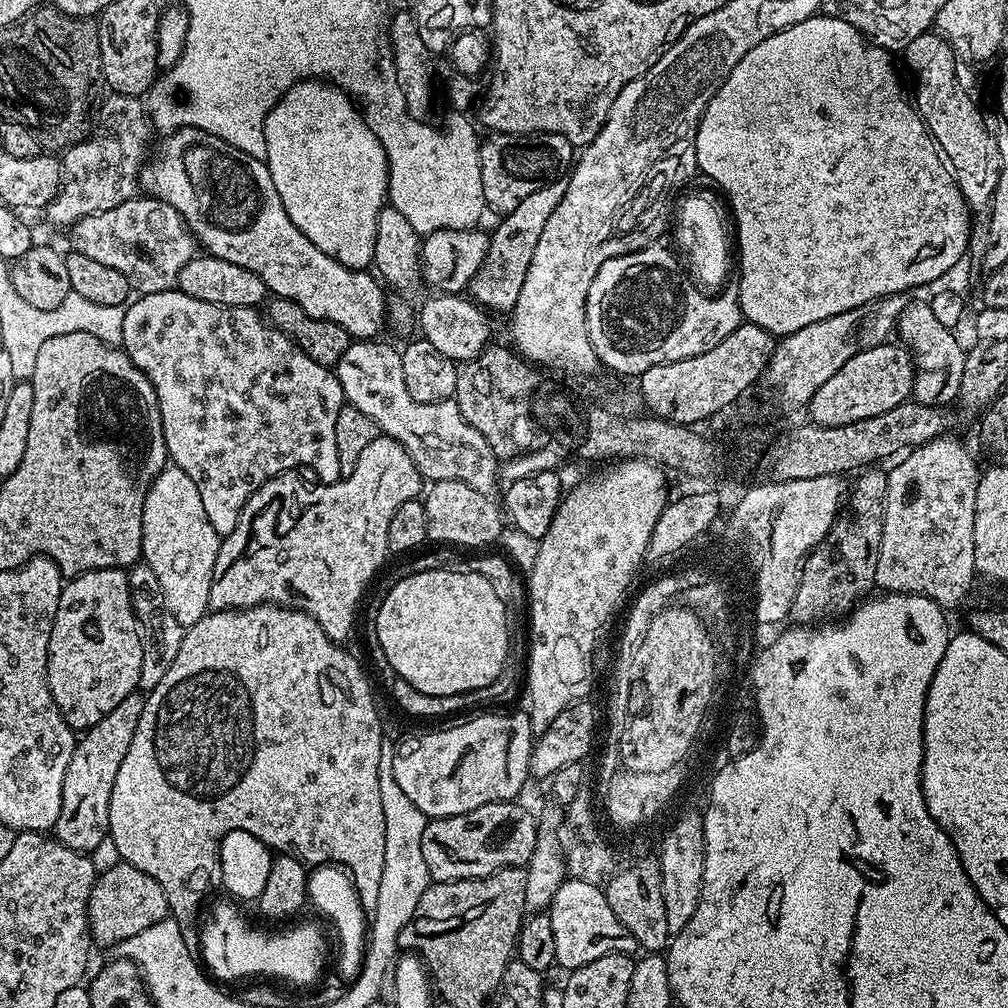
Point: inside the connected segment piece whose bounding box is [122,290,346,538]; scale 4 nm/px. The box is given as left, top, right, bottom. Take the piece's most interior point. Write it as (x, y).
(241, 403)

